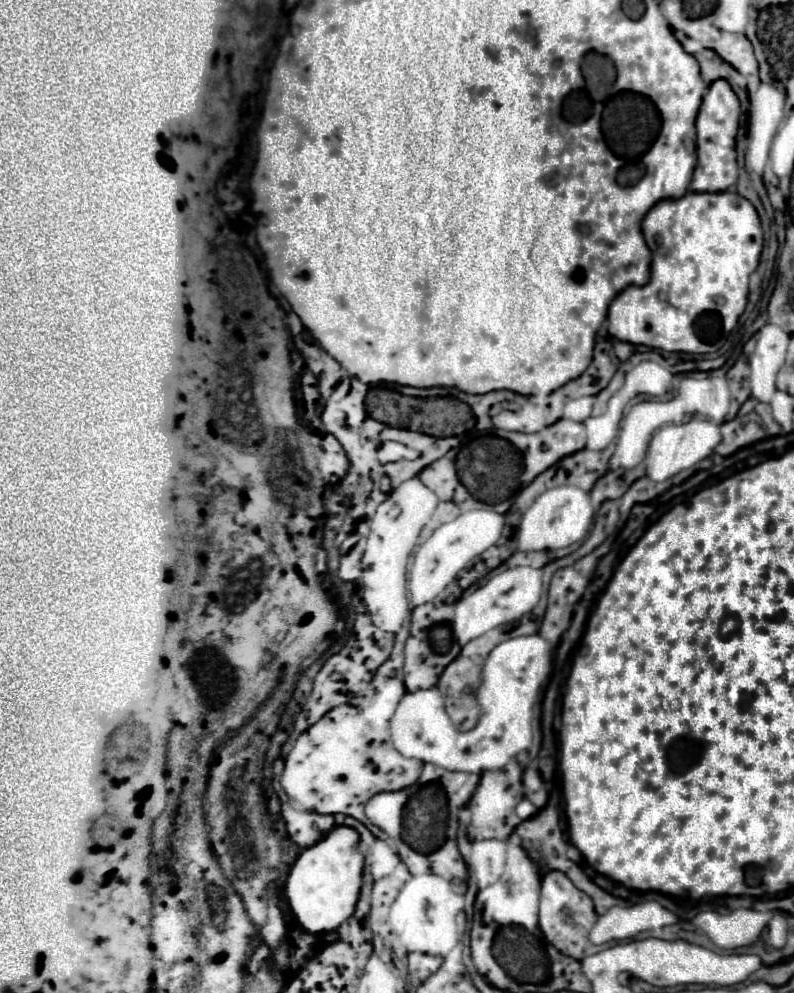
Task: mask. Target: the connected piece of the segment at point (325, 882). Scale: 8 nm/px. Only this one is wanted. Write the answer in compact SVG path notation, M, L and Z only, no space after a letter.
M334 826L314 846L302 850L286 880L286 896L298 922L306 932L336 930L352 912L362 886L364 856L358 848L358 832L348 826Z

